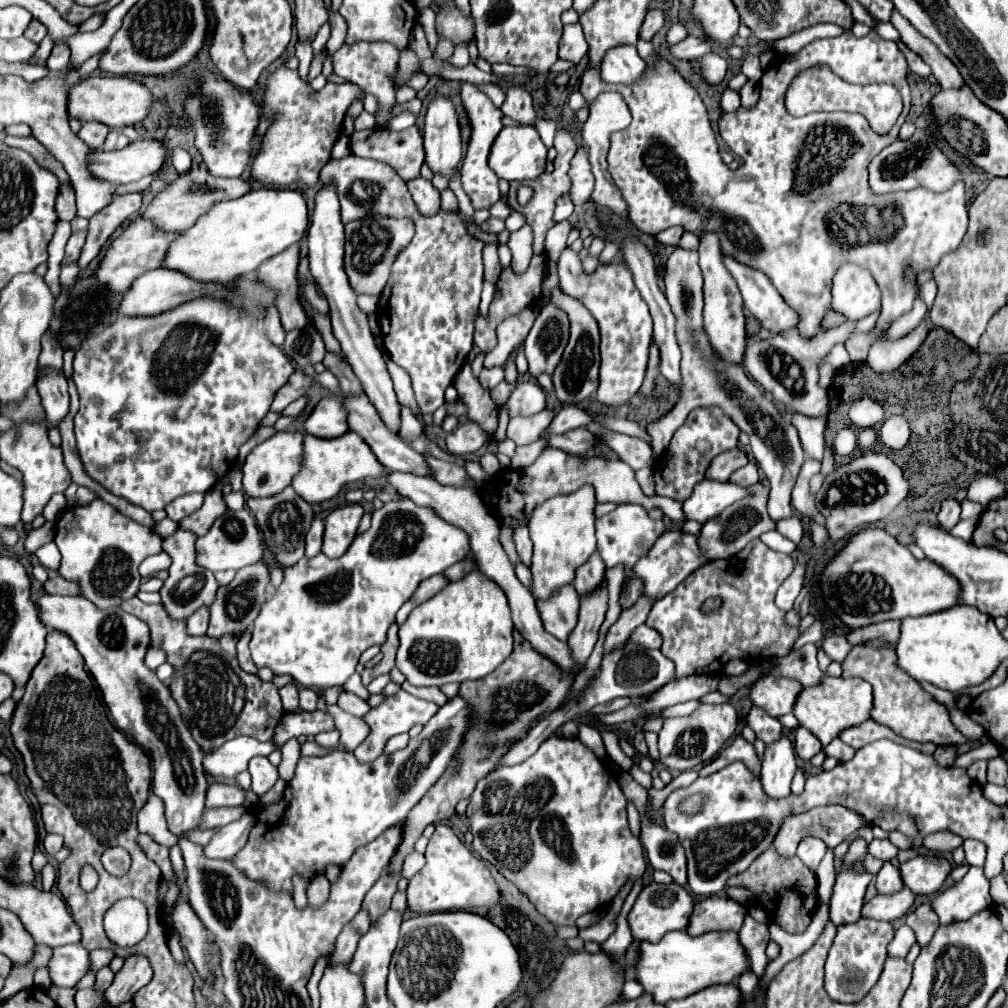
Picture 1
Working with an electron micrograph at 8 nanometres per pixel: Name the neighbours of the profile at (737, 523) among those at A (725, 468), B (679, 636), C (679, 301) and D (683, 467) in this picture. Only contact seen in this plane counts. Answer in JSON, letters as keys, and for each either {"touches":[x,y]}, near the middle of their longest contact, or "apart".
{"A":"apart","B":{"touches":[748,543]},"C":{"touches":[766,505]},"D":"apart"}

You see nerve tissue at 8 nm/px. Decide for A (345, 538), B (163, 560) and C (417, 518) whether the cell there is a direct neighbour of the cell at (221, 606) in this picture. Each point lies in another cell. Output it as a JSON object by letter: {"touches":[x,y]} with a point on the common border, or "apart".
{"A":"apart","B":"apart","C":{"touches":[259,611]}}

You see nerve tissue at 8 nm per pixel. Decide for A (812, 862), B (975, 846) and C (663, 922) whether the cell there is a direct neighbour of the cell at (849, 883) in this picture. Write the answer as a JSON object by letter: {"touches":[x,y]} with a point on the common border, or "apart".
{"A":"apart","B":"apart","C":"apart"}

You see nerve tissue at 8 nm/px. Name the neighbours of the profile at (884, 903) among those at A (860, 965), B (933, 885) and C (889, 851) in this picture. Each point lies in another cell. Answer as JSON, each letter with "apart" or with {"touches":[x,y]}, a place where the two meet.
{"A":{"touches":[876,919]},"B":{"touches":[911,890]},"C":"apart"}

